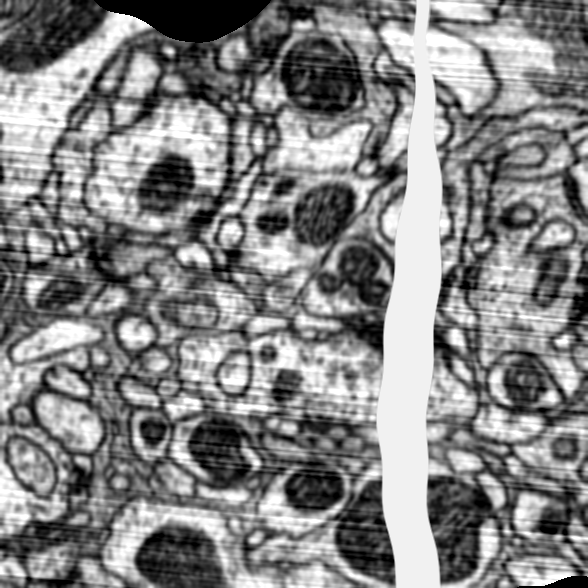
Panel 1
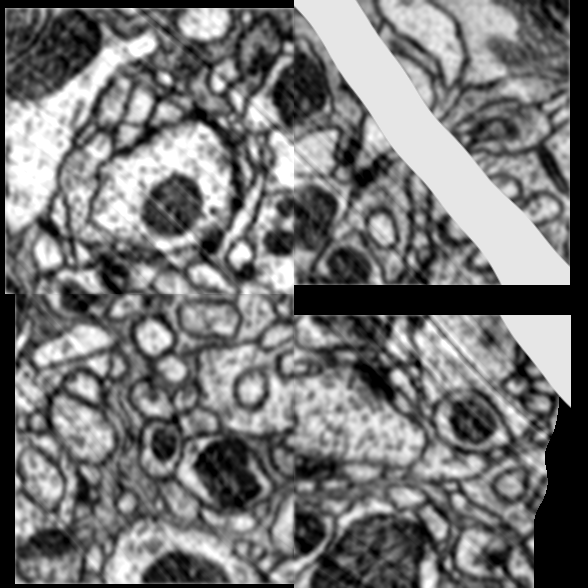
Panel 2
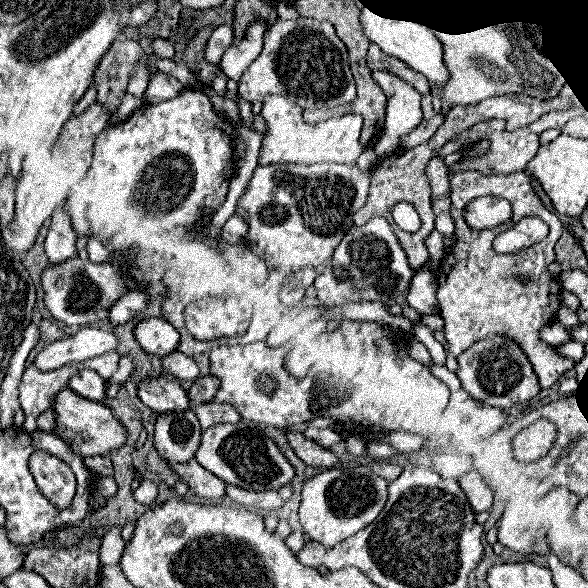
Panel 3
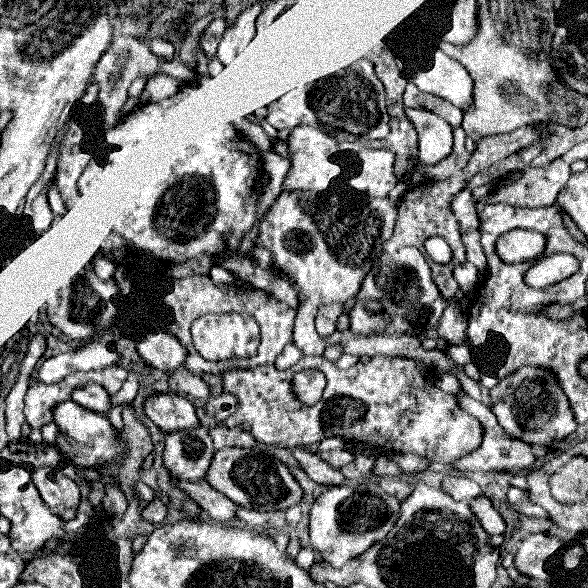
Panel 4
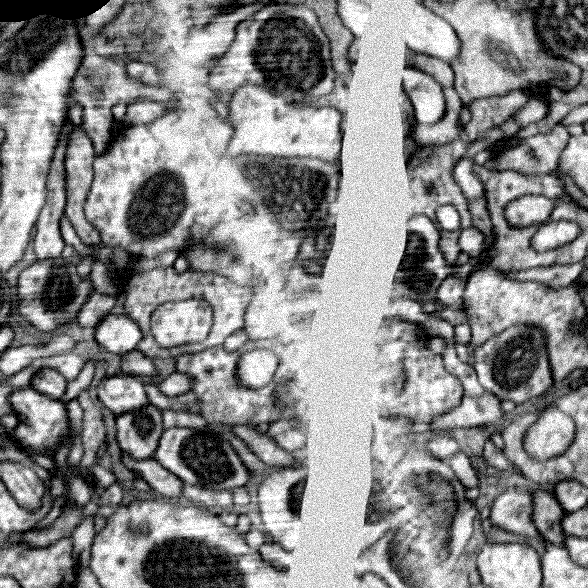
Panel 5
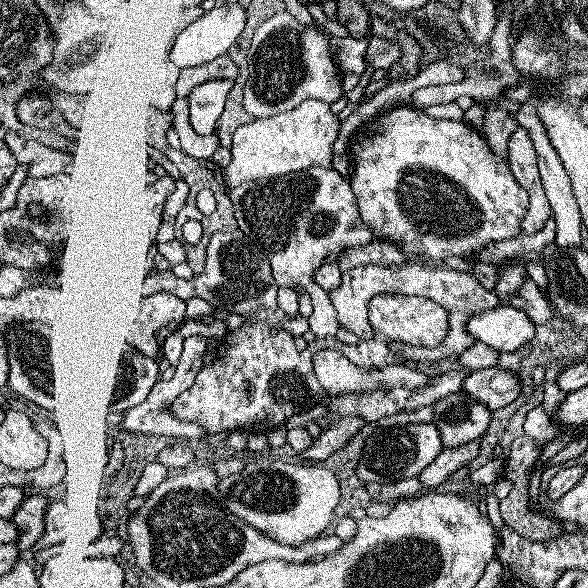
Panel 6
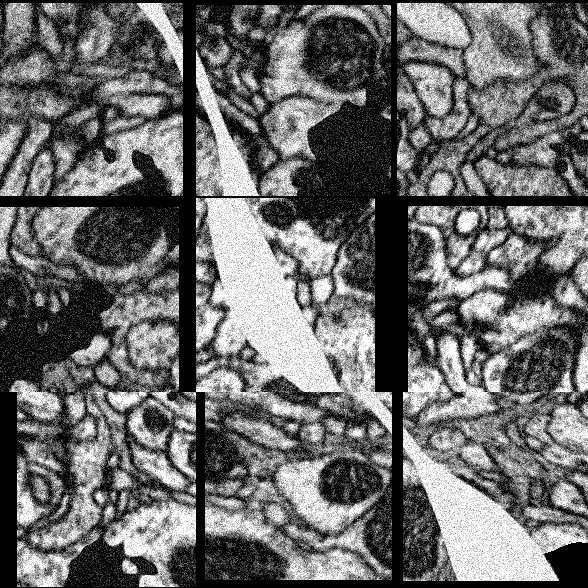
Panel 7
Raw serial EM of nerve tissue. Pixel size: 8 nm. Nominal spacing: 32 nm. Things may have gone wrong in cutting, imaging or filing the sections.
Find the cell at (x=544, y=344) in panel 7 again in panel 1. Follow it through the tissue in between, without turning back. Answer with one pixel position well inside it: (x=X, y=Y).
(x=519, y=383)

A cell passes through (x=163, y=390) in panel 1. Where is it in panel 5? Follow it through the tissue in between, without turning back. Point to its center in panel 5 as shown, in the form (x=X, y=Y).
(x=178, y=385)

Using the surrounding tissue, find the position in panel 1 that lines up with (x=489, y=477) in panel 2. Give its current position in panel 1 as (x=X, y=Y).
(x=542, y=439)

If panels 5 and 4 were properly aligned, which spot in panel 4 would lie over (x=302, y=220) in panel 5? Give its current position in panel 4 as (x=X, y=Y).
(x=359, y=257)

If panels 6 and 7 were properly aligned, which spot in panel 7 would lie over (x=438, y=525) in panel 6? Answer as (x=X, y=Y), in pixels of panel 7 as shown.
(x=172, y=530)

